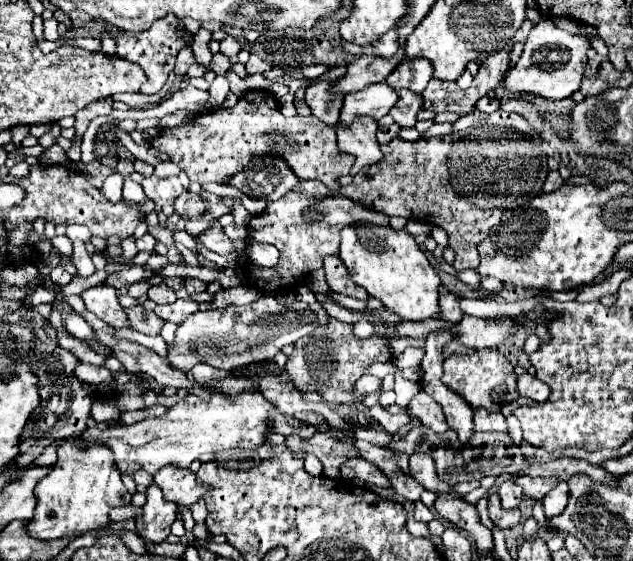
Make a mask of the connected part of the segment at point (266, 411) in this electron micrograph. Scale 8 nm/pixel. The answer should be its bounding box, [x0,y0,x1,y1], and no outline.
[79,386,277,476]

